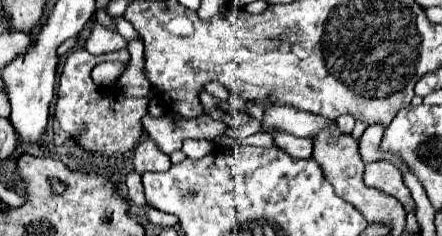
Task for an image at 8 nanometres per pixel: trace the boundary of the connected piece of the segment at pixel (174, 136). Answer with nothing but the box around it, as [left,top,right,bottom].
[143,112,227,154]

